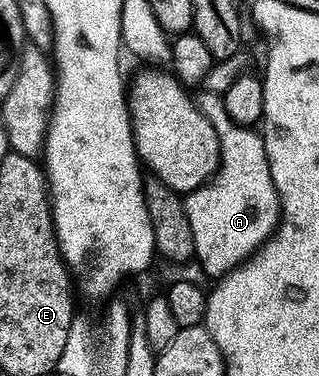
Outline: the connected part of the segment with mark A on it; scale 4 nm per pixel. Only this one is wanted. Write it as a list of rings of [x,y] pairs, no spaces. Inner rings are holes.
[[[204,105],[202,112],[211,121],[219,141],[219,168],[207,183],[183,198],[183,207],[189,216],[189,228],[193,228],[195,258],[207,276],[218,280],[228,274],[235,266],[247,261],[275,232],[281,217],[279,212],[279,193],[269,172],[269,160],[265,152],[263,135],[258,129],[238,126],[221,108],[215,110]]]

